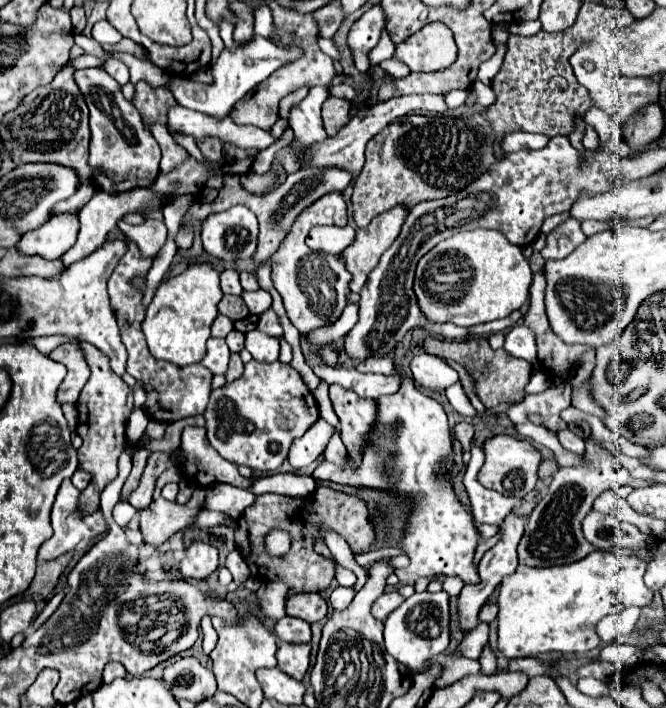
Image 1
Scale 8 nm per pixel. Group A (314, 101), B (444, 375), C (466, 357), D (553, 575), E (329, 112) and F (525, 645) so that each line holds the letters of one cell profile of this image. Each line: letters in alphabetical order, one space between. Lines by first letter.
A
B
C
D F
E

